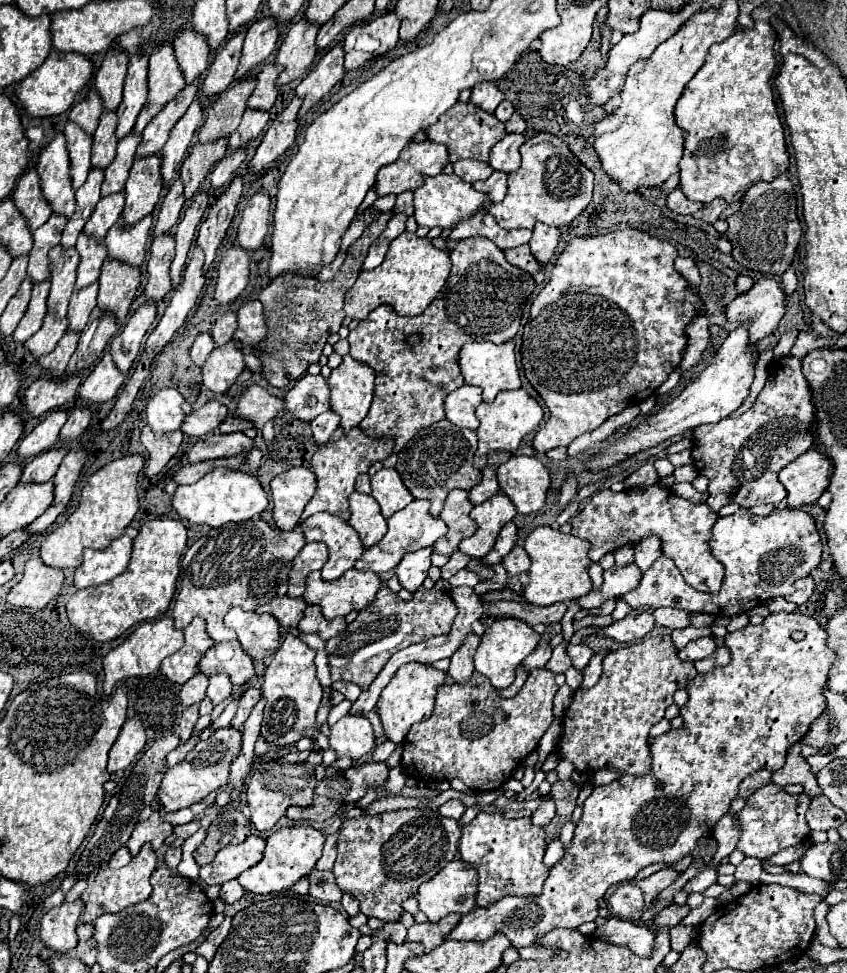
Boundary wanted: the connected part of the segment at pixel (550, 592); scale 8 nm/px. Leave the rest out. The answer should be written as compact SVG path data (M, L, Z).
M536 527L526 537L524 549L532 561L528 569L528 585L524 587L524 599L538 607L548 607L558 601L572 601L586 595L592 589L592 581L588 577L588 541L578 539L574 535L560 533L554 527Z

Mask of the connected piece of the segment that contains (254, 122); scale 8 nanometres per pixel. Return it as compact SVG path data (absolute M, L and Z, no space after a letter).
M246 109L244 117L238 125L238 129L228 137L228 145L230 149L242 149L246 147L248 141L256 139L258 135L262 135L264 127L270 121L270 113L268 111L260 111L260 109Z

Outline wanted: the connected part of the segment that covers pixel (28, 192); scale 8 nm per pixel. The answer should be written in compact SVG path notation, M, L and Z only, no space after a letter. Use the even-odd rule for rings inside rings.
M36 167L28 169L14 191L14 203L16 207L24 213L24 217L28 219L30 231L36 231L40 225L44 225L48 221L48 217L52 215L52 207L48 205L48 201L42 195L42 187L40 187L40 177Z

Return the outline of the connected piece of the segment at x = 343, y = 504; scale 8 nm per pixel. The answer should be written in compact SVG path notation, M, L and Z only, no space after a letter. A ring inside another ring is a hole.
M338 427L334 431L334 435L330 437L330 441L326 445L318 447L318 451L312 457L312 471L318 479L318 491L310 499L310 503L304 507L300 523L320 511L326 511L330 515L336 515L336 517L348 521L350 519L348 495L354 491L356 477L362 473L368 473L368 467L372 463L384 461L392 453L392 445L394 445L392 439L390 441L376 441L372 437L364 437L364 433L360 433L360 429L352 429L350 433L342 433L342 429Z

